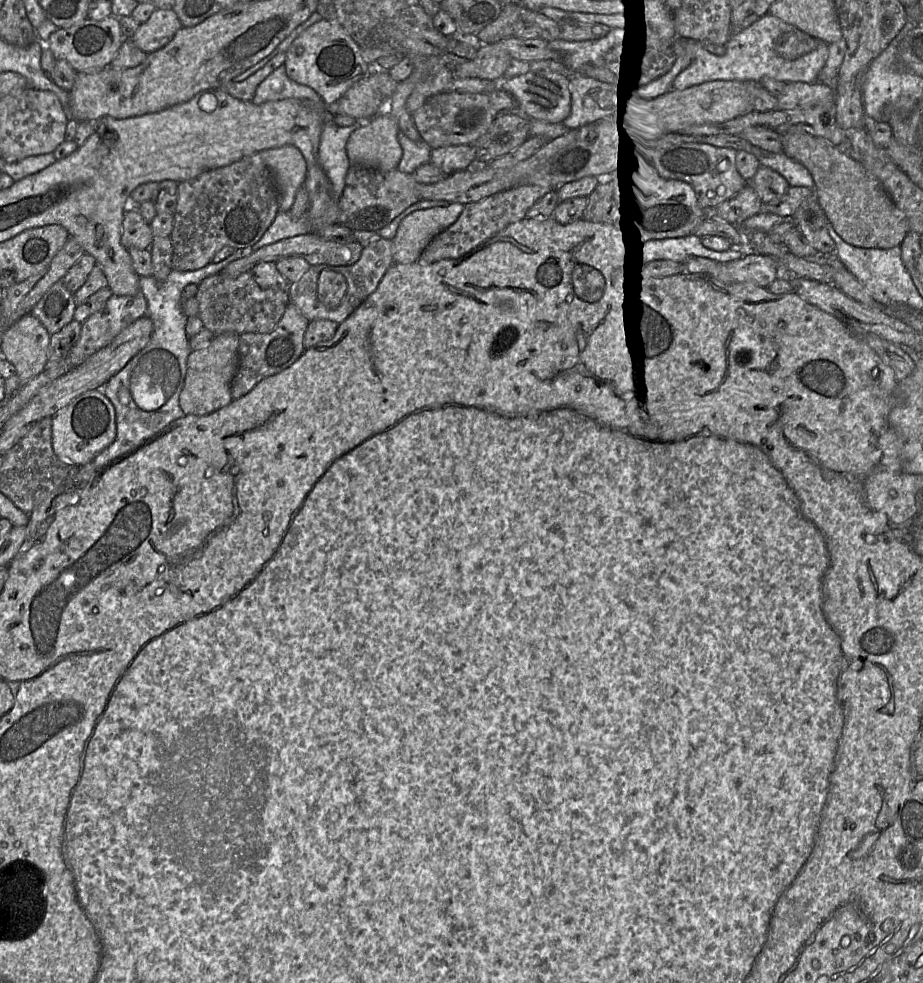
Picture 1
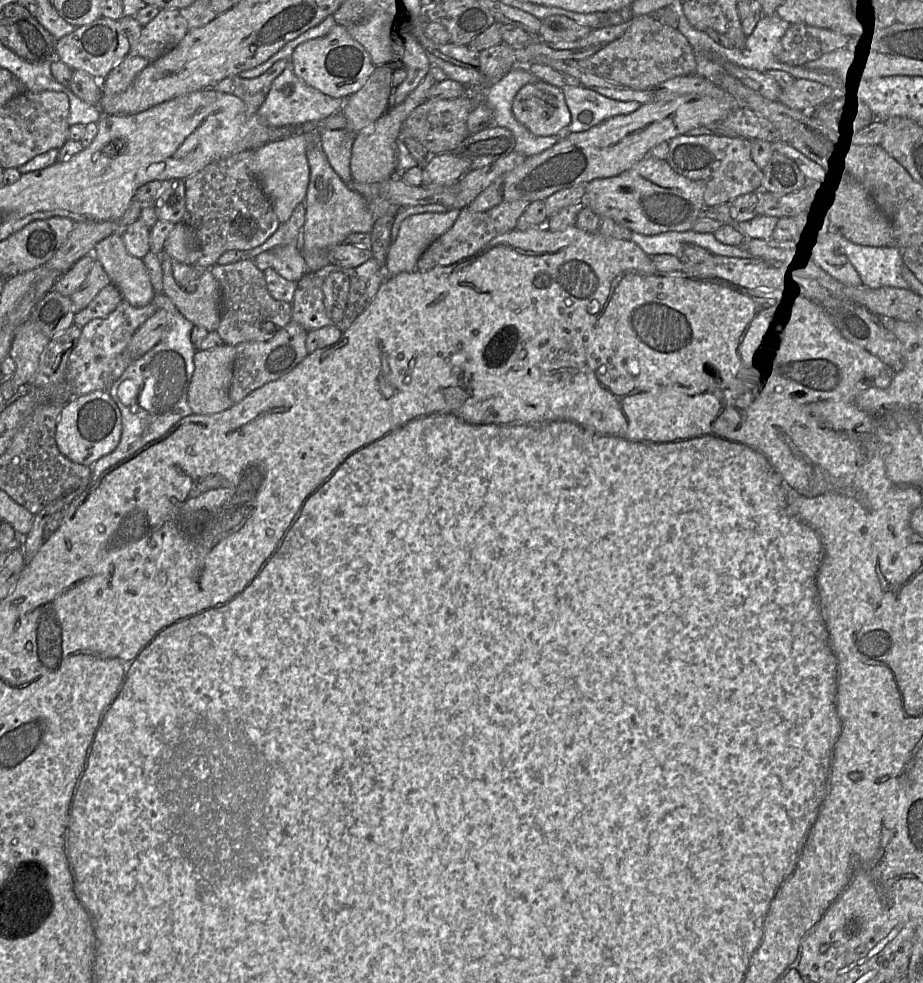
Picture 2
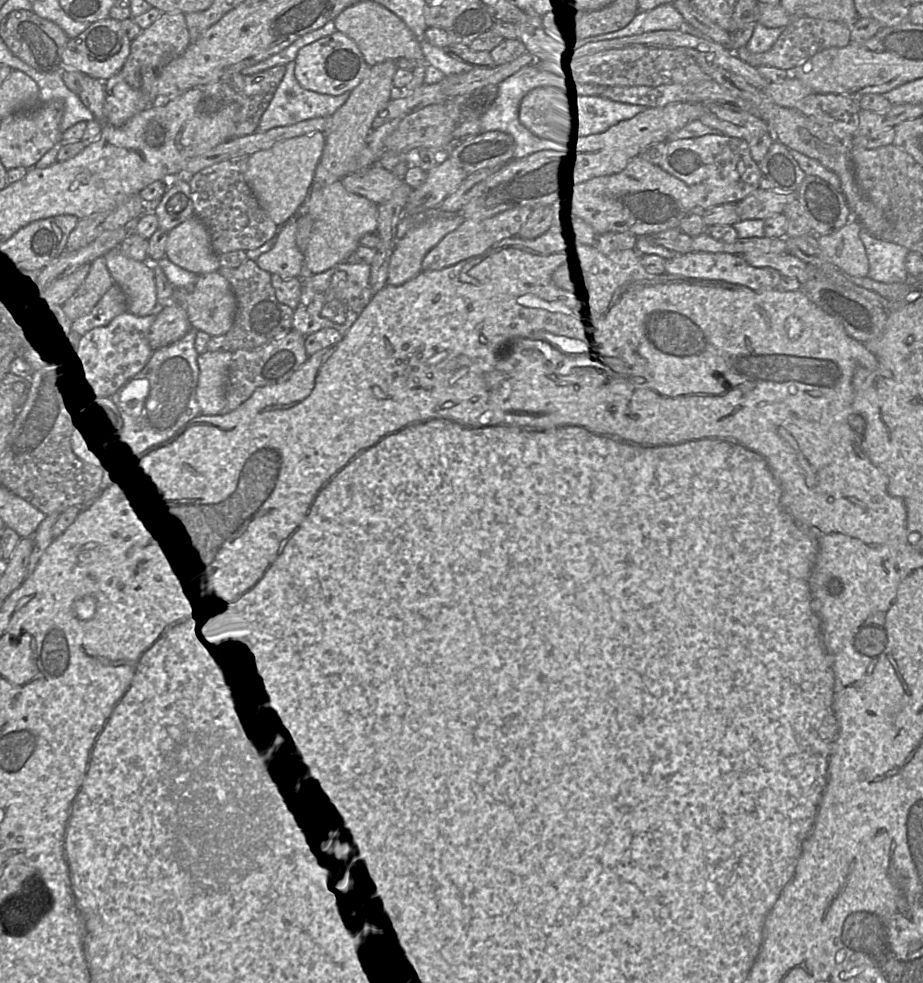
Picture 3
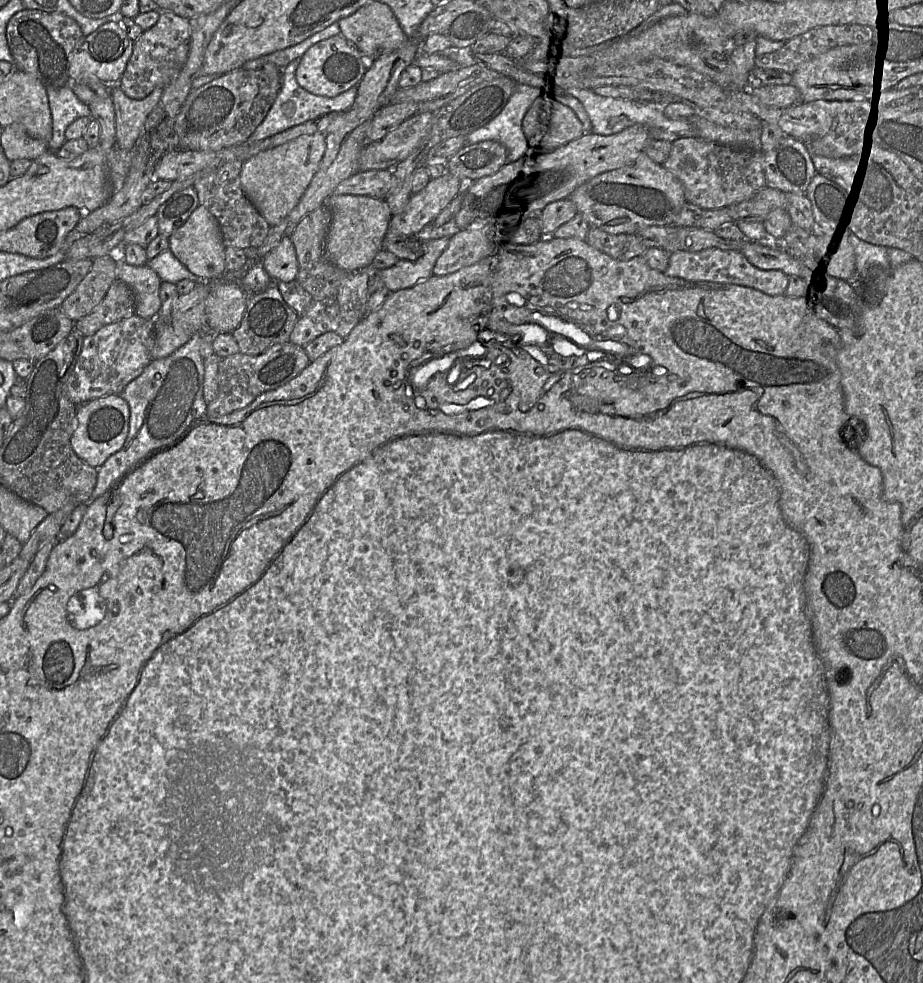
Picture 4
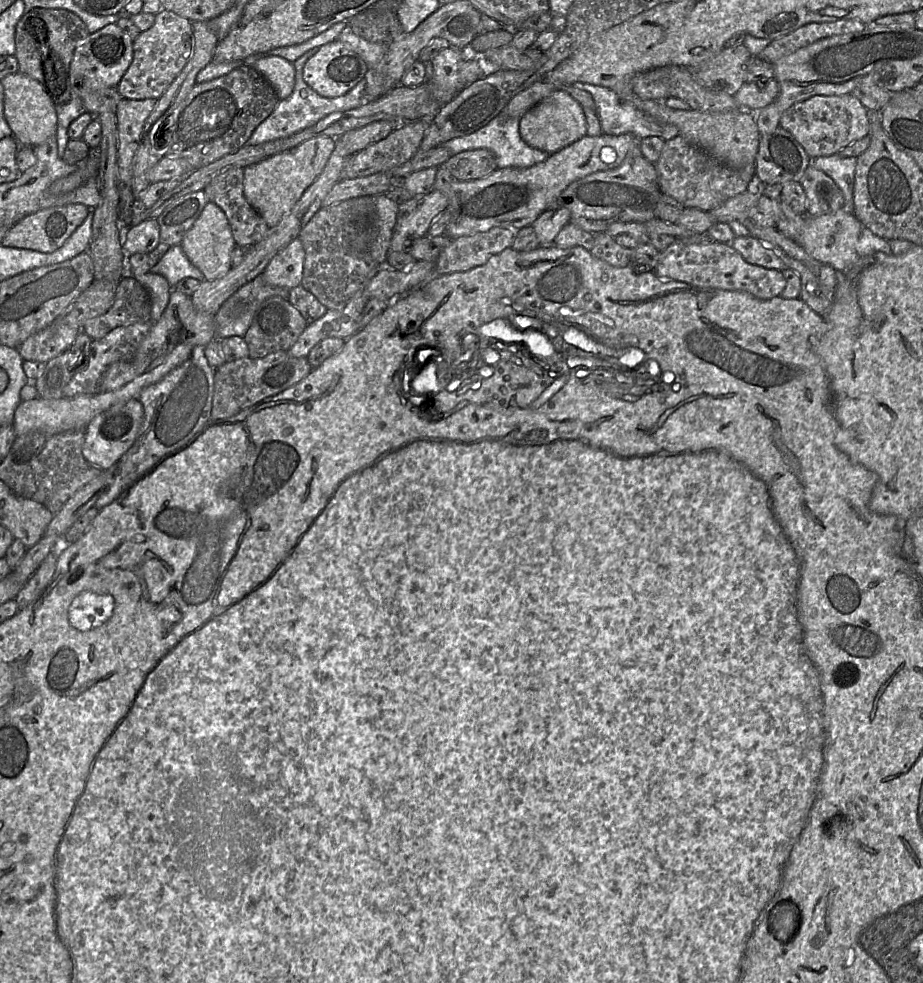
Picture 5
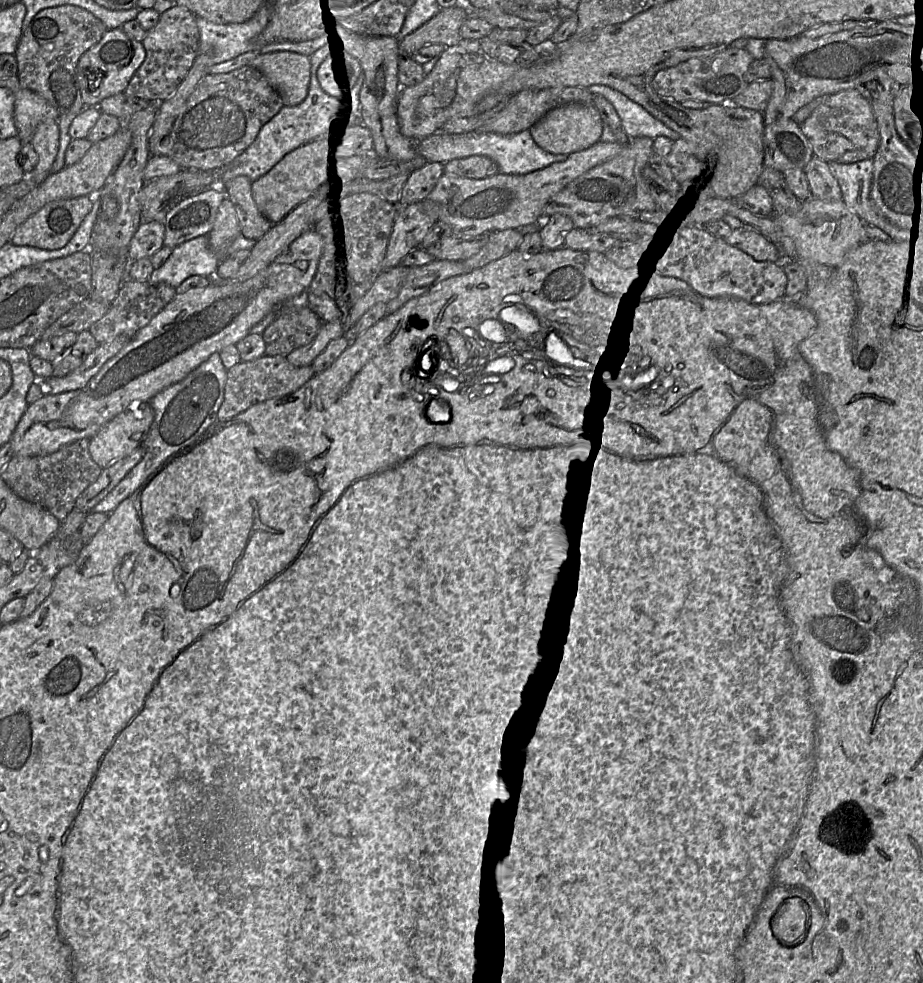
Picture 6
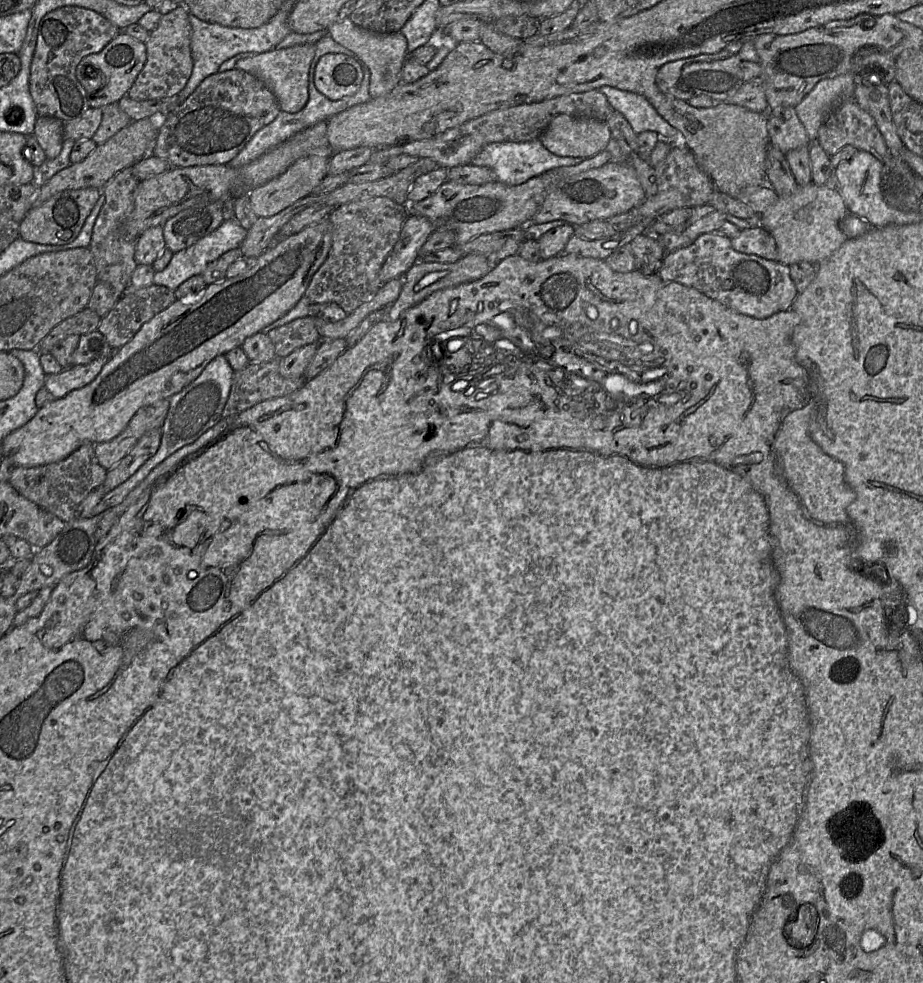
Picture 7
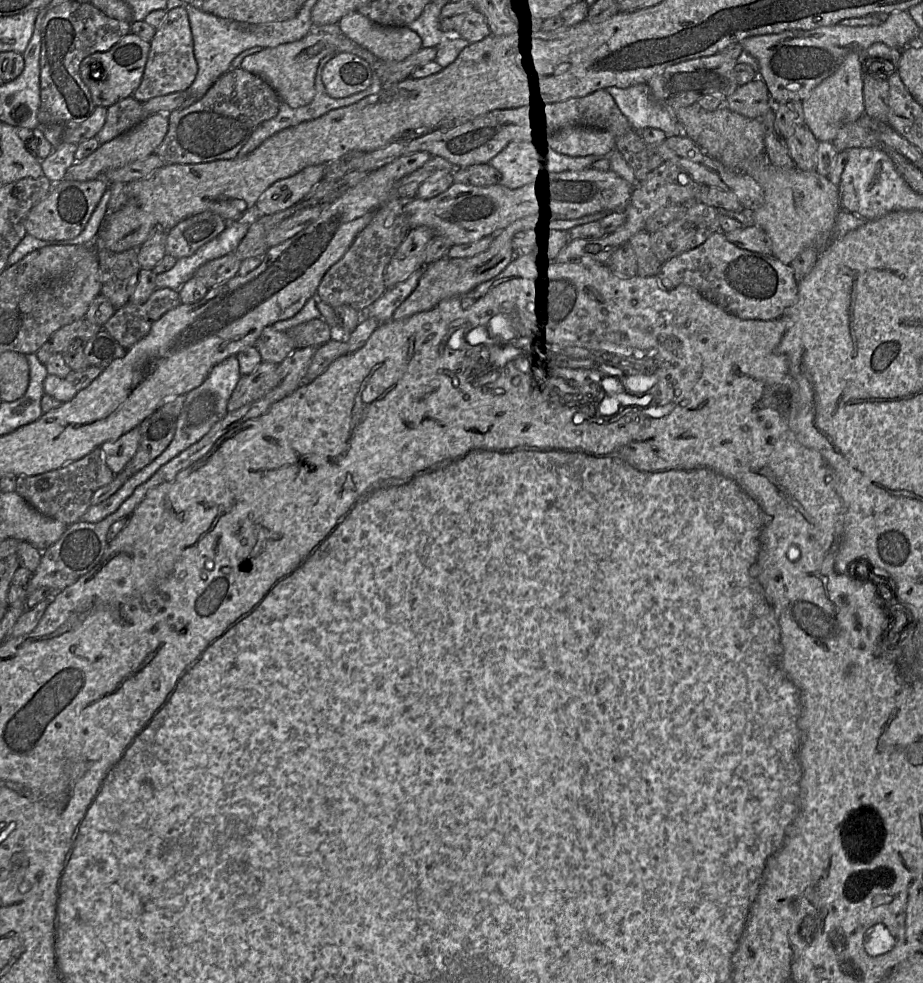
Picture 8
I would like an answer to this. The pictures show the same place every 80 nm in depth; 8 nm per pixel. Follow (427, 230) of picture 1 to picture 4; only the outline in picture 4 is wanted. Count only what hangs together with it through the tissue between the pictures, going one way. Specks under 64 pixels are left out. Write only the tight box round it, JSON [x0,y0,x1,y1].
[377,238,449,293]

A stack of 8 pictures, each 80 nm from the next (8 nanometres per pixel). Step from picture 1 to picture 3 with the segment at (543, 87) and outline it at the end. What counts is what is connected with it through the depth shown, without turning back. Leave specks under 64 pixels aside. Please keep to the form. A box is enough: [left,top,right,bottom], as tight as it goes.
[519,88,579,141]

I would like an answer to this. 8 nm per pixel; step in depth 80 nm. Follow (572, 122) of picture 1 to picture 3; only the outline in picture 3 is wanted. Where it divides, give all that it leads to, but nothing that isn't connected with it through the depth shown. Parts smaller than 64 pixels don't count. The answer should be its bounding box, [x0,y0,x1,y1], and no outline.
[571,90,647,132]

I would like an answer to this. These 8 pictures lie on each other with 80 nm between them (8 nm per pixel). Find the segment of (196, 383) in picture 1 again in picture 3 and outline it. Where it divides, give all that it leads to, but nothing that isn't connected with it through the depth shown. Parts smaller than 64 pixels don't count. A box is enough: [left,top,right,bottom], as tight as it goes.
[196,351,234,415]

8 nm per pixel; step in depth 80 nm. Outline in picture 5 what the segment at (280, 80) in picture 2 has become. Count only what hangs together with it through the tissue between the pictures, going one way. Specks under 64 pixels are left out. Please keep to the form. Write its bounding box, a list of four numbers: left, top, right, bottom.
[246,47,366,145]

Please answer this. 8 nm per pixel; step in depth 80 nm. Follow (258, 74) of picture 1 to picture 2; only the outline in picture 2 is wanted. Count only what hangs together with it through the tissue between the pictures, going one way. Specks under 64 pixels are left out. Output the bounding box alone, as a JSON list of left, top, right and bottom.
[213,60,288,114]

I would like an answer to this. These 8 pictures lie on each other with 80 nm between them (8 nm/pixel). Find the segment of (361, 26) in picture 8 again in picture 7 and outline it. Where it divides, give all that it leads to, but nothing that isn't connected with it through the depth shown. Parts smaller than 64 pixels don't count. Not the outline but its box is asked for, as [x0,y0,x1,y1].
[328,16,408,98]

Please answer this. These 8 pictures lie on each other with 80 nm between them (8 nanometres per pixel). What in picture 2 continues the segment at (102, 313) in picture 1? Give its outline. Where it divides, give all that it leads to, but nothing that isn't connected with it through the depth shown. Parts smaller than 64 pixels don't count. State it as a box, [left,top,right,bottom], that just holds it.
[66,300,157,397]

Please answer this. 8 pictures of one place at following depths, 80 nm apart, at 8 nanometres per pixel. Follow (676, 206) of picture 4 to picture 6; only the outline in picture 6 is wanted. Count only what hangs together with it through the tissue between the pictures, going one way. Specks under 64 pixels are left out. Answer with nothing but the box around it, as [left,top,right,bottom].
[541,137,654,230]

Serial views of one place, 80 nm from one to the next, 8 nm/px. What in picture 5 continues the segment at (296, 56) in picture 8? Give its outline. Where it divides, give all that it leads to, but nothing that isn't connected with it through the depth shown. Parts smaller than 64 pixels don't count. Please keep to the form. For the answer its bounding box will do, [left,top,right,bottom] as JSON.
[253,56,295,100]

